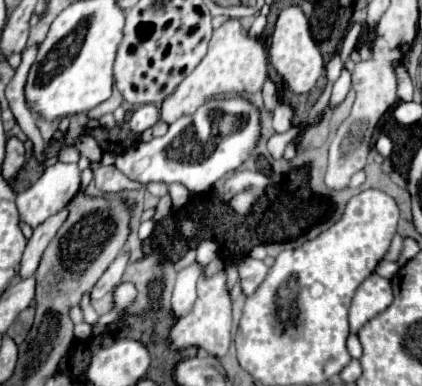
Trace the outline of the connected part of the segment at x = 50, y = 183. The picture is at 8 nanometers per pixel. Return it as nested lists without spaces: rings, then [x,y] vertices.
[[[56,162],[54,166],[48,166],[32,188],[16,196],[20,220],[36,228],[48,216],[56,214],[60,206],[66,206],[78,190],[80,190],[78,164]]]

